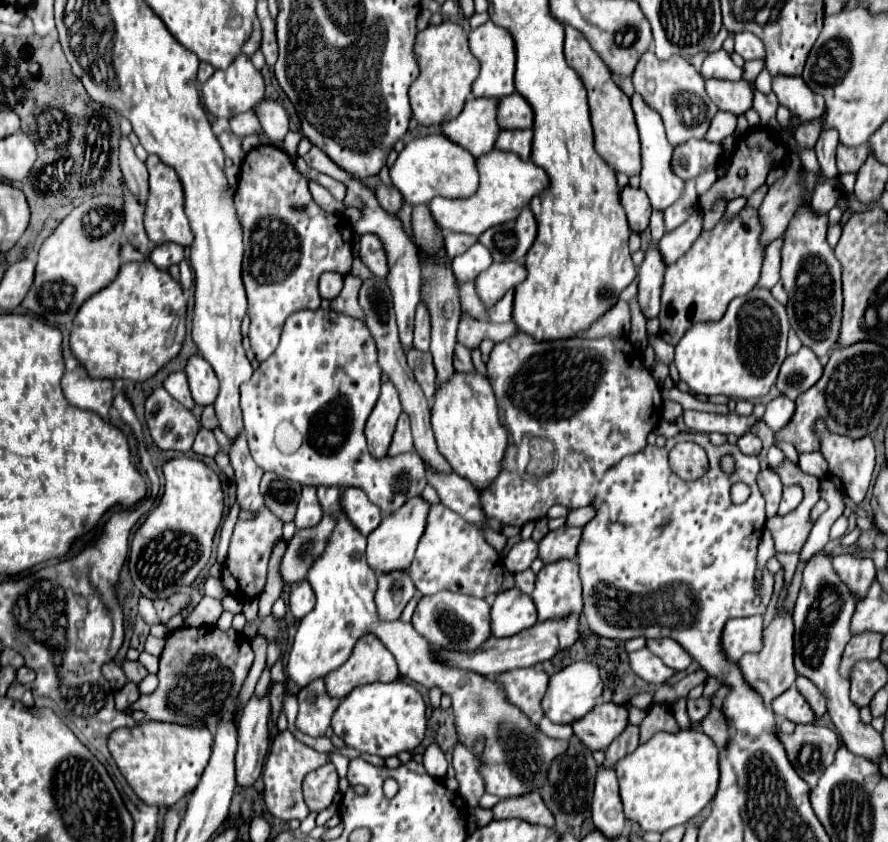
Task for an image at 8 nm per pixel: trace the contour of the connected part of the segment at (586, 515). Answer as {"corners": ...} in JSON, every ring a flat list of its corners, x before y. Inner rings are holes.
{"corners":[[588,505,588,507,580,507,580,509,574,509,568,513,568,527,582,527,586,525,592,517,596,515,596,507,594,505]]}

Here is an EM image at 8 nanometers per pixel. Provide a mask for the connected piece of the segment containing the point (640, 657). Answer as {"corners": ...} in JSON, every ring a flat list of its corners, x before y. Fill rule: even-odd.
{"corners":[[642,649,642,651,634,651,634,653,628,653,628,661,630,661,630,667,632,671,642,677,644,681,652,683,652,685,662,685,666,679,670,679,674,675,672,669,668,669,660,657,656,657,654,653,650,653,648,649]]}

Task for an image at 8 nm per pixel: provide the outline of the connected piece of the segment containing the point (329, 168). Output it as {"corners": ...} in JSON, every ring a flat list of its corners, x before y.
{"corners":[[312,145,312,149,304,155,304,161,320,171,320,173,326,173,330,177,334,177,336,181,342,181,346,185,346,197,344,197,344,205,346,207,356,207,360,213,362,213,362,221,358,221,354,225,354,231,358,235,364,235,364,233,374,233,378,235,378,239,382,241,384,245,384,251,386,251,386,259,388,259,388,287,390,287,390,293,392,293,392,303,394,303,394,311,396,311,396,321,398,321,398,331,400,331,400,343,402,347,408,351,412,347,412,329,414,329,414,309,420,301,420,283,422,283,422,273,420,273,420,257,418,257,418,249,416,245,410,241,408,233,404,231,404,225,400,221,400,217,396,215,390,215,390,213,384,213,384,209,380,207,380,203,376,201,376,195,366,187,362,185,356,177,348,175,348,171,344,173,342,167,338,167,320,147]]}

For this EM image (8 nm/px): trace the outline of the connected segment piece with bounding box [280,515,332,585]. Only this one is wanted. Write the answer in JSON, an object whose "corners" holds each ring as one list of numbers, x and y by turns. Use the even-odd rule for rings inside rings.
{"corners":[[324,515,320,525,312,529,296,531,280,565,284,583,294,585,306,579,304,573,308,573,308,565,312,565,312,561,316,559,316,553,320,553,320,549,324,547,324,537,328,537,330,529,332,529,332,521,328,521,328,517]]}

